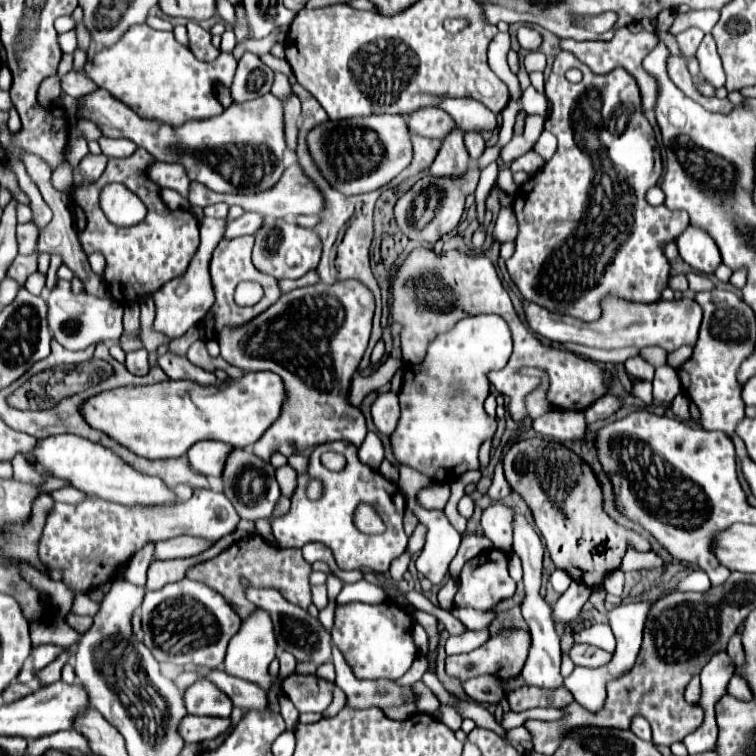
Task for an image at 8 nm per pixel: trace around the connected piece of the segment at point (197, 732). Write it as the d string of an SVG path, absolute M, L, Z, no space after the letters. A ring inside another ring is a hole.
M185 715L179 725L179 735L185 745L201 743L205 739L215 739L229 727L229 719L221 717L199 717L199 715Z

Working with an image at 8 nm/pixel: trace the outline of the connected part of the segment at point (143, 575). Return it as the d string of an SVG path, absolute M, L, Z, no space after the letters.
M149 543L147 547L143 547L143 551L137 553L137 557L127 565L127 571L123 575L125 581L145 589L145 581L147 581L147 567L151 563L151 551L153 551L153 545Z

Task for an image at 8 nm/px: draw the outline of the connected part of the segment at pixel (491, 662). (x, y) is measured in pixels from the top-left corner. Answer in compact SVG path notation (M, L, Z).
M503 631L495 637L489 637L489 641L465 655L451 655L445 661L445 669L451 677L465 681L469 677L477 675L493 675L497 679L511 679L521 673L523 663L527 659L527 649L529 649L529 635L525 631Z

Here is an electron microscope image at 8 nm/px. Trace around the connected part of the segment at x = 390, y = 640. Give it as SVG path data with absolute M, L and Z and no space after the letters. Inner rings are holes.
M393 599L391 603L385 601L379 605L349 603L337 605L331 635L333 643L339 645L345 661L351 665L357 679L399 679L411 669L417 657L411 627L413 627L411 617Z

